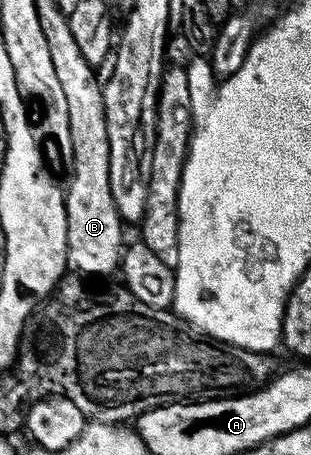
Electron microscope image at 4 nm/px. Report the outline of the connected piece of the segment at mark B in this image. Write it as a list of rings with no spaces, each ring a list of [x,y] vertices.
[[[49,33],[48,47],[50,60],[54,60],[54,72],[58,72],[58,84],[62,84],[62,93],[66,95],[68,138],[72,142],[72,179],[66,185],[64,196],[64,204],[68,207],[68,270],[77,270],[80,274],[115,275],[120,265],[122,247],[125,245],[125,227],[110,192],[103,89],[92,75],[95,74],[93,67],[78,52],[75,40],[61,34]]]

